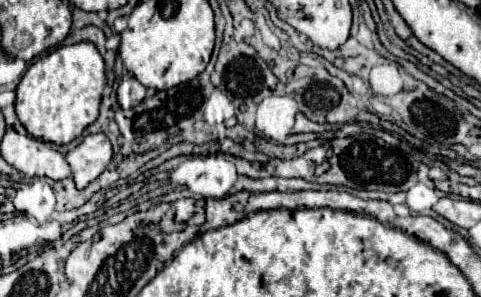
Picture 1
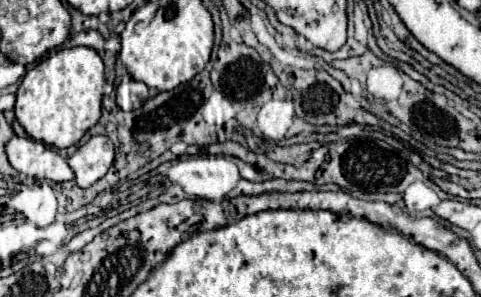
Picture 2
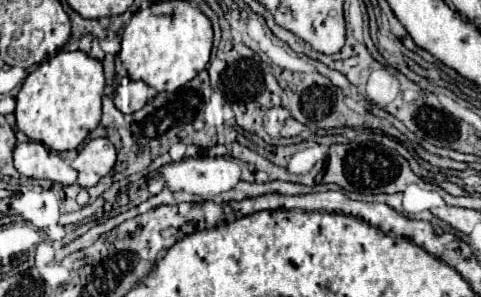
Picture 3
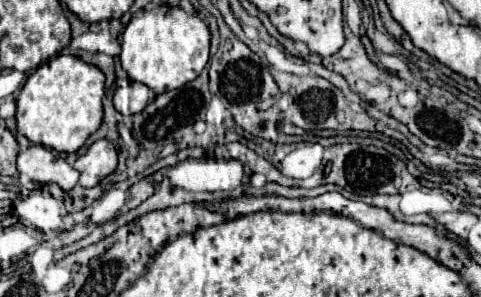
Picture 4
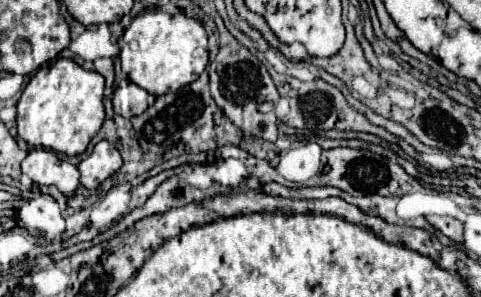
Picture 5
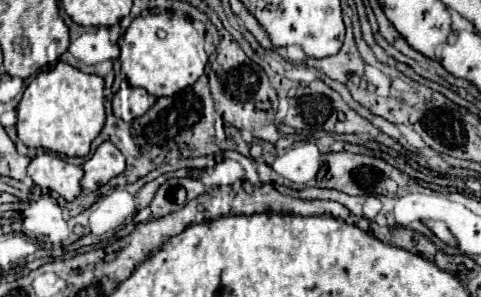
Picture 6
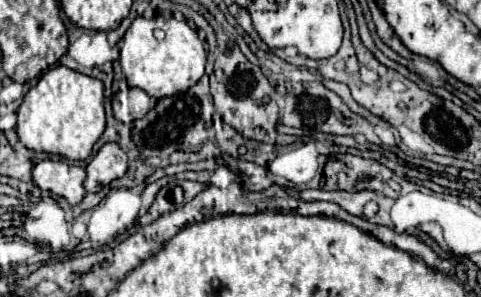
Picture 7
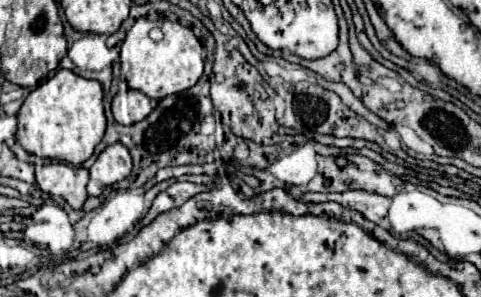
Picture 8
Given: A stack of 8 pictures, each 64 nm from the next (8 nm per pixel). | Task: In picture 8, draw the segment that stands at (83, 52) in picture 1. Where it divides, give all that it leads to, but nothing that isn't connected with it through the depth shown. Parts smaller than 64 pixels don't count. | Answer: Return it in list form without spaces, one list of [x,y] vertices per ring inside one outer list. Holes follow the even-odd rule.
[[[58,70],[24,100],[18,110],[16,138],[22,148],[34,156],[80,166],[94,154],[96,144],[106,132],[102,98],[104,94],[100,82],[80,78],[70,70]]]

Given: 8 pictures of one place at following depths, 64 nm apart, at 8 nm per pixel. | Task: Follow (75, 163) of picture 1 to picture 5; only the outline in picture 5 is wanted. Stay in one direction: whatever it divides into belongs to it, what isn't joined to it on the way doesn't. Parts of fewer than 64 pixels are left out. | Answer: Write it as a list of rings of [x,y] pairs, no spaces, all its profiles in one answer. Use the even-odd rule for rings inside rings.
[[[102,140],[94,146],[92,154],[78,164],[80,184],[84,188],[98,188],[106,178],[116,174],[122,168],[122,156],[114,144]]]

